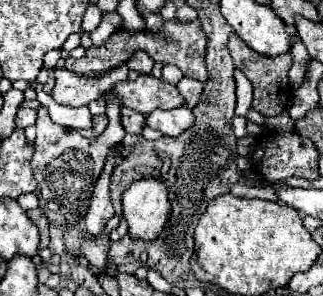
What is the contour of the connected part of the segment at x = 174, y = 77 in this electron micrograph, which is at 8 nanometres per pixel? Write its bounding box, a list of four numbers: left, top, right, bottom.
[162,64,184,84]

